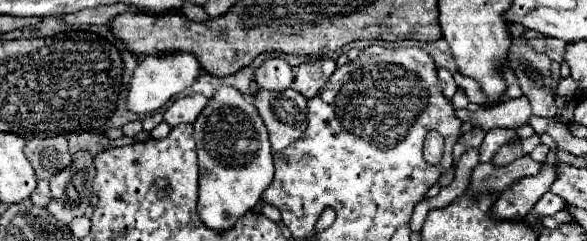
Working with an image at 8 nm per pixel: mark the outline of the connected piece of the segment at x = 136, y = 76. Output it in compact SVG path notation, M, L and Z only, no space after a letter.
M157 53L157 55L145 55L139 61L139 67L135 69L131 83L129 83L129 97L127 107L133 113L153 113L159 111L173 95L179 95L181 91L189 89L201 75L201 65L193 53Z

